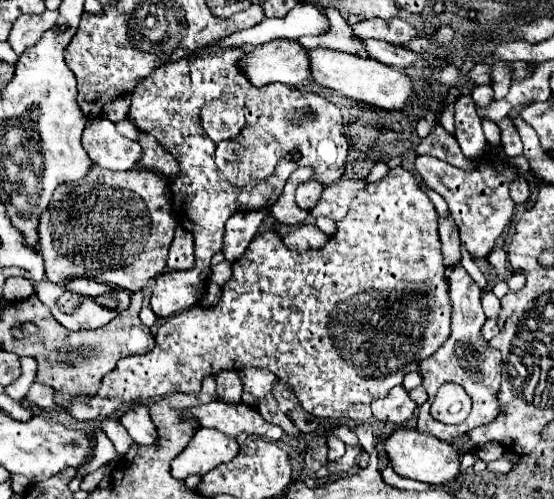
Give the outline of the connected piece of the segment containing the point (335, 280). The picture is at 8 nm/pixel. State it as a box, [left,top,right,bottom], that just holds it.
[64,167,450,421]

